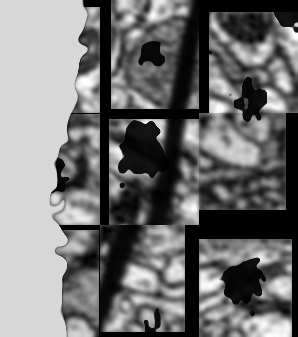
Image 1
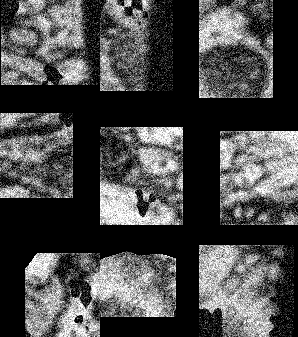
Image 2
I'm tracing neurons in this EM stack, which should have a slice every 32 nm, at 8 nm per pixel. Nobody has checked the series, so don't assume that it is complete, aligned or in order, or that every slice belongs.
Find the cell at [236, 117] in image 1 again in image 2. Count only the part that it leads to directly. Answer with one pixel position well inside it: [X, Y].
[155, 161]

